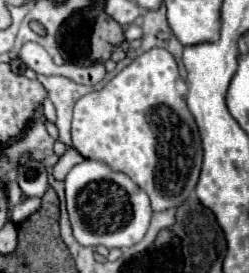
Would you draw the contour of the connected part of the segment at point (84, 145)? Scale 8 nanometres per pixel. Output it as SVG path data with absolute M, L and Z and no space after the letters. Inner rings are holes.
M153 48L137 56L127 68L123 68L117 76L113 76L101 90L89 92L79 98L73 110L73 146L91 160L99 160L113 168L115 172L127 174L141 190L145 190L151 198L151 208L155 212L179 206L193 190L199 180L203 150L197 134L197 126L189 108L185 104L187 84L179 76L177 62L163 48ZM181 128L187 128L187 140L181 136Z

